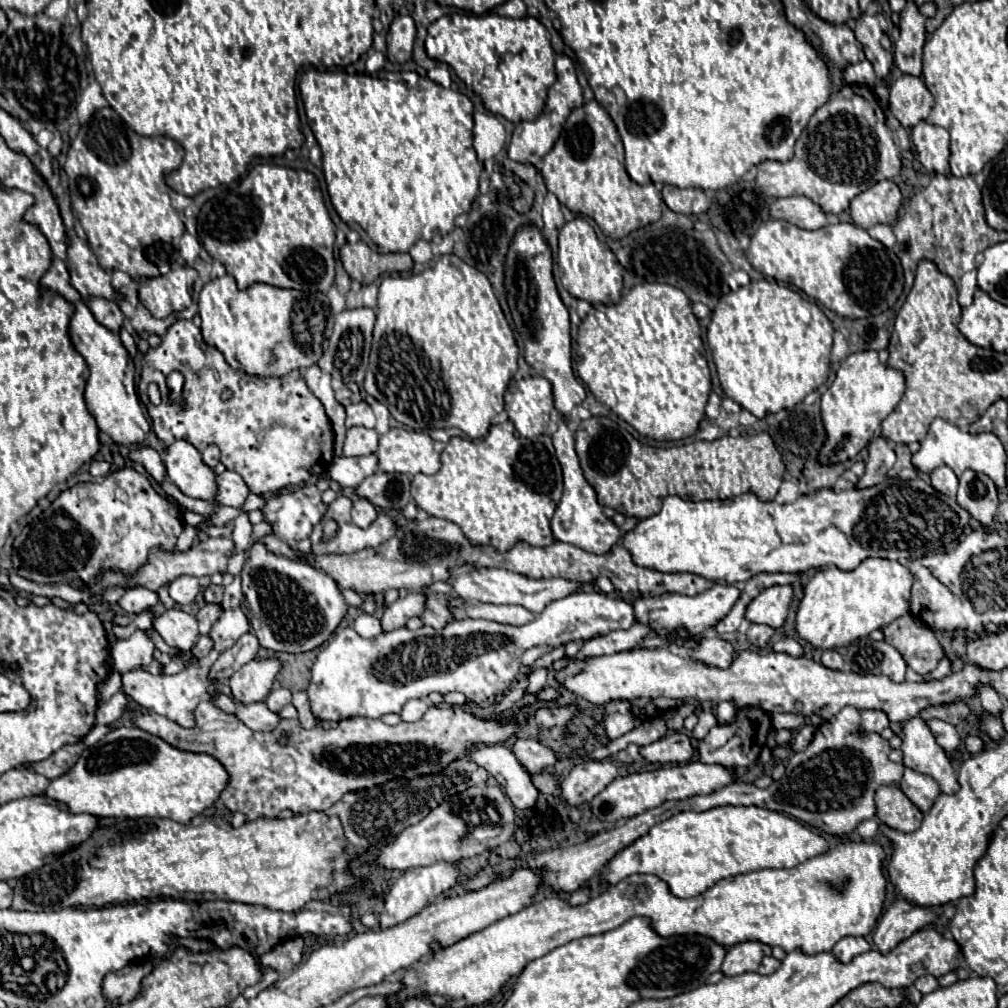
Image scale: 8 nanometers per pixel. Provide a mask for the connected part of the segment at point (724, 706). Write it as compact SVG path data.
M721 701L717 705L717 721L719 723L731 723L735 719L735 713L737 713L735 707L731 703L727 703L727 701Z

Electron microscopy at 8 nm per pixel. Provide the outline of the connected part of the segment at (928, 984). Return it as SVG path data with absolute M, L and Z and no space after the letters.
M921 975L919 979L915 979L915 989L919 989L923 995L925 993L931 993L931 991L935 991L939 985L937 985L937 979L933 977L933 975Z

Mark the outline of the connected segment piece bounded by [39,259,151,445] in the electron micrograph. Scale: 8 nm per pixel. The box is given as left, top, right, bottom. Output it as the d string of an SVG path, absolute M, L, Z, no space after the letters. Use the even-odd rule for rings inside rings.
M53 259L51 267L41 277L39 285L41 285L41 289L57 291L75 309L73 315L71 315L71 321L69 321L69 335L71 335L71 343L73 343L75 351L79 351L89 365L89 379L87 379L87 385L85 385L85 403L87 403L87 409L91 411L91 415L95 417L99 429L109 433L111 439L119 445L141 443L145 439L145 433L149 433L151 425L145 419L143 407L141 407L137 391L135 391L133 359L127 353L127 349L123 347L119 333L109 331L107 327L103 327L101 323L95 321L93 313L89 311L89 307L81 299L79 291L75 291L71 287L69 273L59 259Z

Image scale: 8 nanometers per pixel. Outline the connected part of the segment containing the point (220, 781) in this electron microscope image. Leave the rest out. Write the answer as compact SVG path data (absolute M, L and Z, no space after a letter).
M117 727L107 733L97 745L87 747L79 761L71 767L71 771L63 773L57 779L51 779L45 797L55 799L71 813L89 813L93 817L167 817L177 823L187 823L195 815L201 815L207 807L211 807L219 793L225 789L229 781L223 765L211 755L203 753L185 753L163 739L139 729L139 727Z

